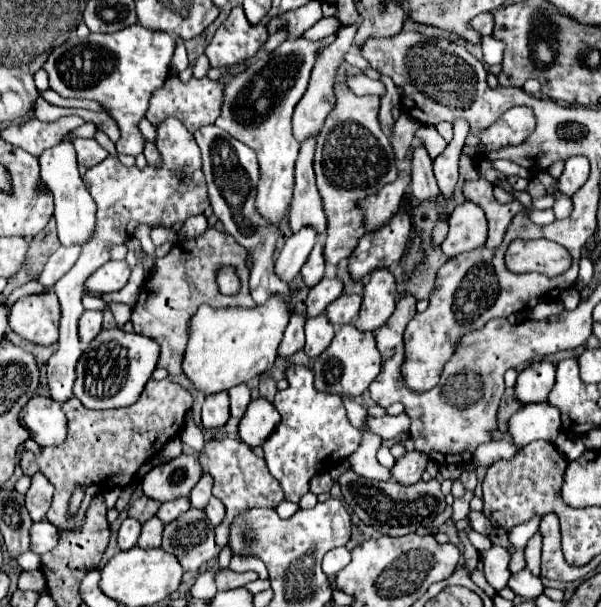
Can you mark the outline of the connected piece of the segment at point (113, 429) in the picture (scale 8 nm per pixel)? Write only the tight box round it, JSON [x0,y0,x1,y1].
[19,379,193,531]

